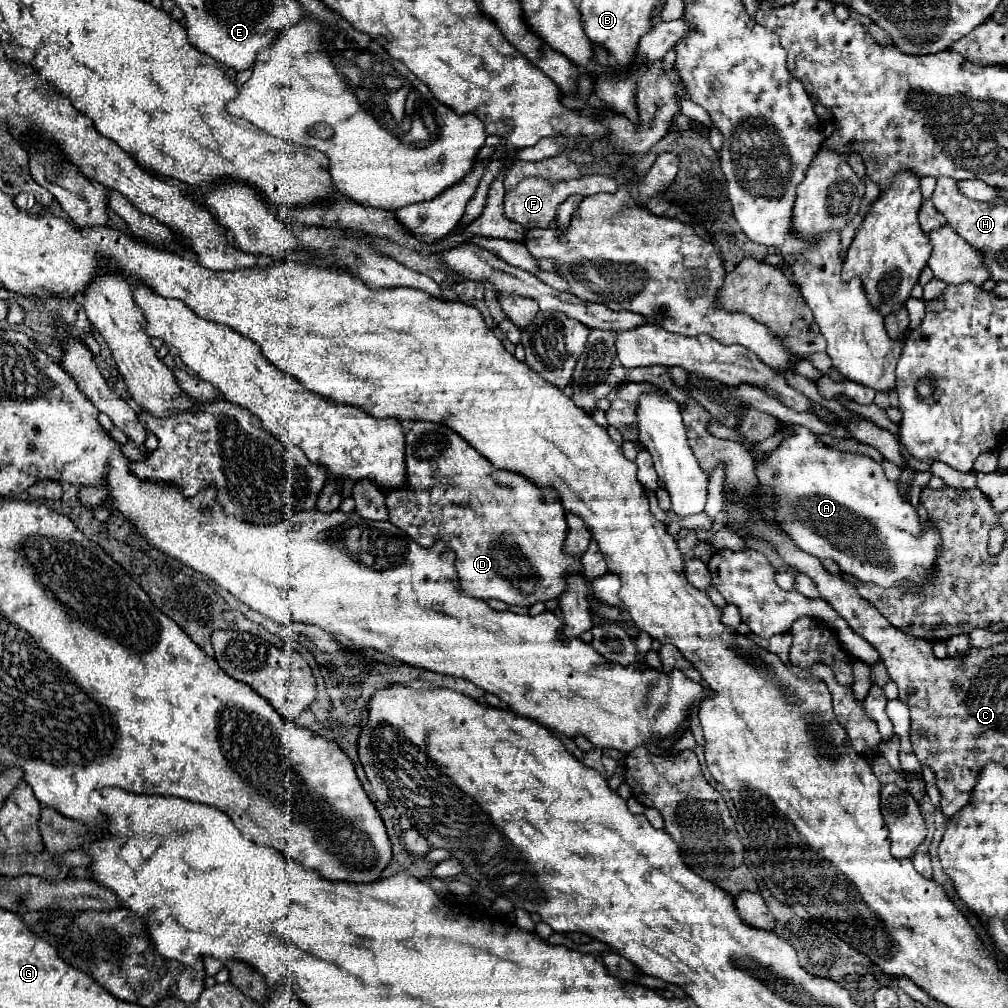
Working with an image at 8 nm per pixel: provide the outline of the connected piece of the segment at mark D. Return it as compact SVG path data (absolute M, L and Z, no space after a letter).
M412 422L412 428L406 432L406 468L408 468L408 486L402 490L392 490L386 494L386 506L390 512L390 522L396 524L400 530L404 530L408 536L412 536L412 540L416 540L420 546L432 546L438 538L444 540L448 544L450 550L454 550L456 554L456 568L460 574L460 586L464 592L480 598L480 600L502 600L506 604L514 604L514 606L522 606L522 608L530 608L536 602L548 602L548 600L556 600L564 594L566 590L566 576L574 570L576 574L584 574L584 566L580 564L578 558L574 558L572 554L564 552L564 540L568 534L568 524L566 524L566 512L558 500L558 494L554 492L554 488L540 488L536 486L530 478L526 478L524 474L512 472L512 470L498 470L494 468L492 472L492 464L480 454L476 452L464 438L460 438L454 430L450 430L448 426L440 426L440 424L432 424L432 422Z

